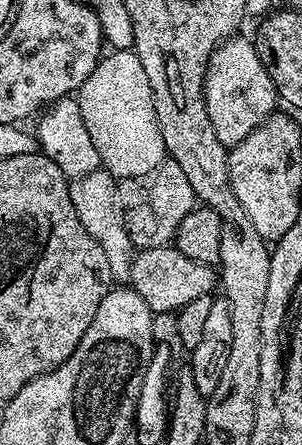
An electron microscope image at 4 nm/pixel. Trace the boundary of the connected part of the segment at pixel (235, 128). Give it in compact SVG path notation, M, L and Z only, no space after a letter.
M239 38L225 39L215 48L207 62L203 86L205 109L209 109L213 133L217 133L217 141L221 141L221 145L228 149L245 141L253 129L257 129L273 114L277 104L275 86L265 65L261 65L254 42L250 38Z

